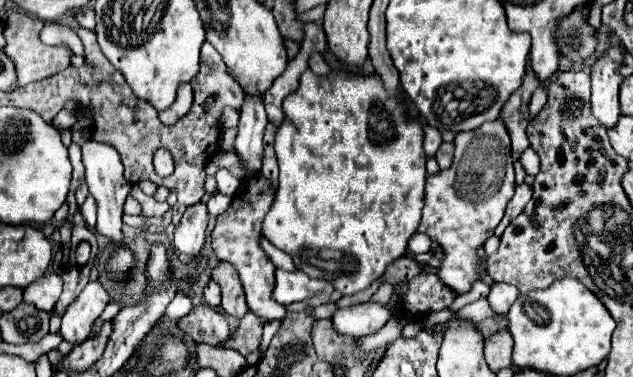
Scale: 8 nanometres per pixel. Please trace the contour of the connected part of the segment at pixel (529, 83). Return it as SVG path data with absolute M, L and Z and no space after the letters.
M527 66L527 72L525 72L525 78L523 78L523 86L511 94L511 98L507 100L507 104L501 108L501 114L499 114L499 120L505 124L509 136L511 136L511 156L513 156L513 166L515 166L515 182L521 184L523 178L525 178L525 170L519 162L519 156L521 152L529 146L529 140L527 140L527 134L525 134L525 128L527 128L527 122L531 120L529 114L527 114L527 102L533 94L533 90L539 86L539 78L535 76L535 72L531 70L531 66Z

